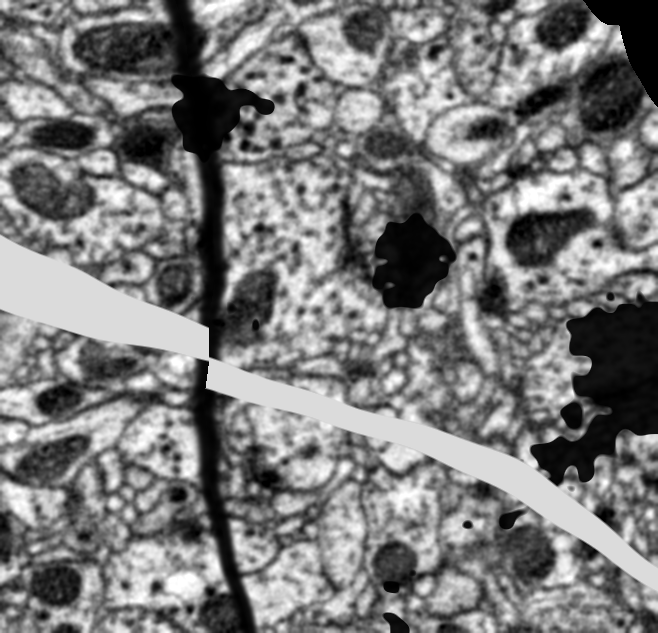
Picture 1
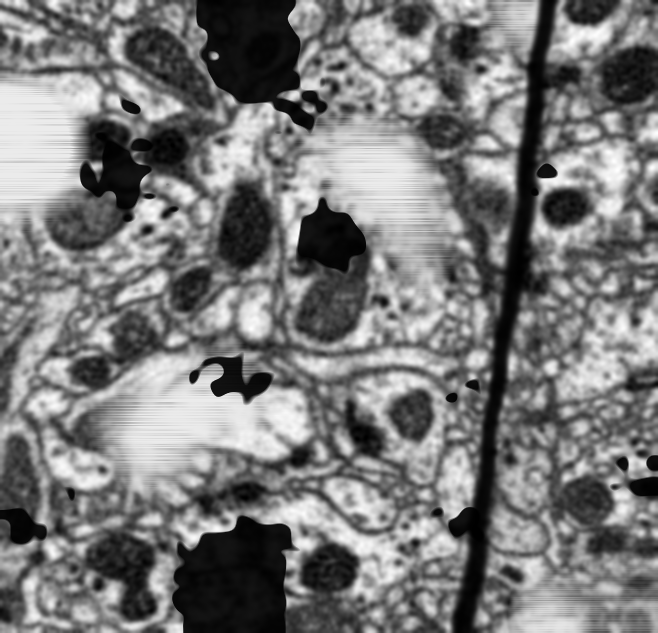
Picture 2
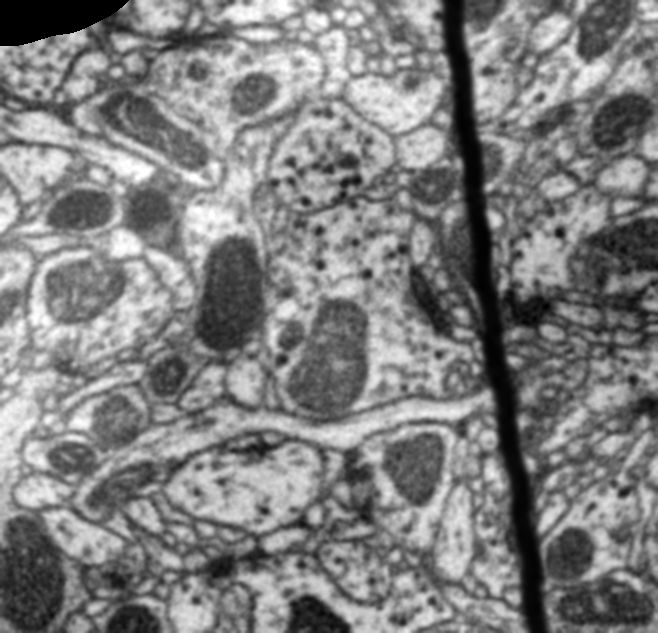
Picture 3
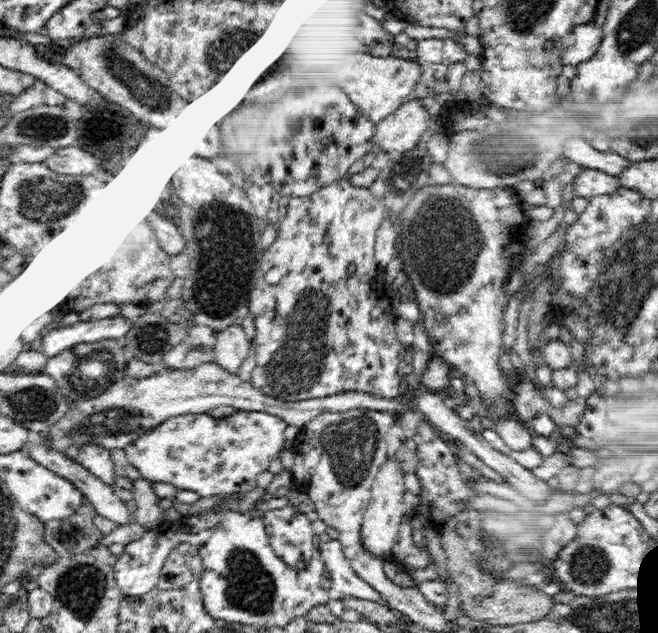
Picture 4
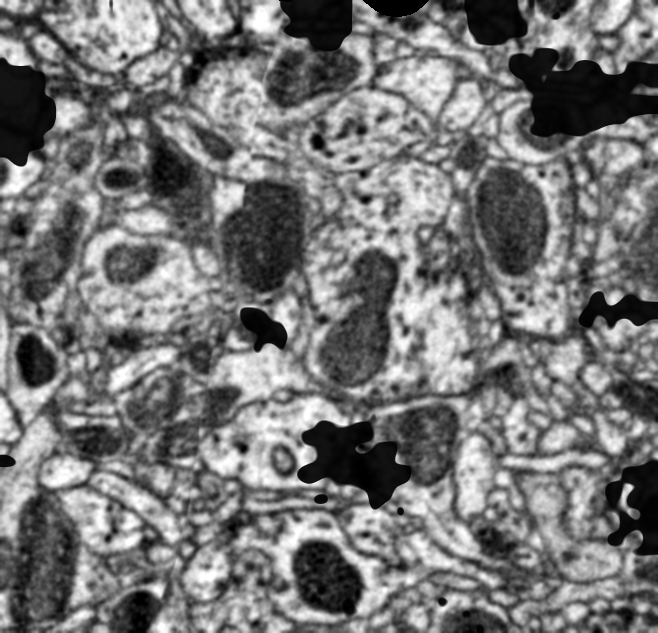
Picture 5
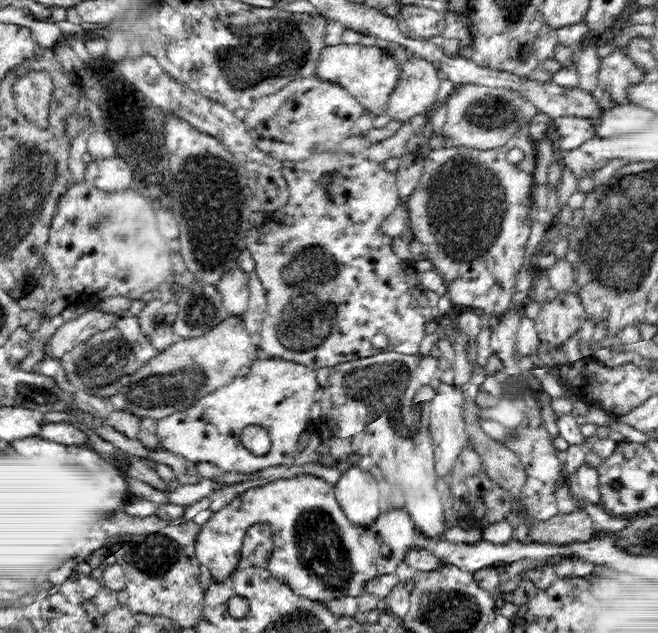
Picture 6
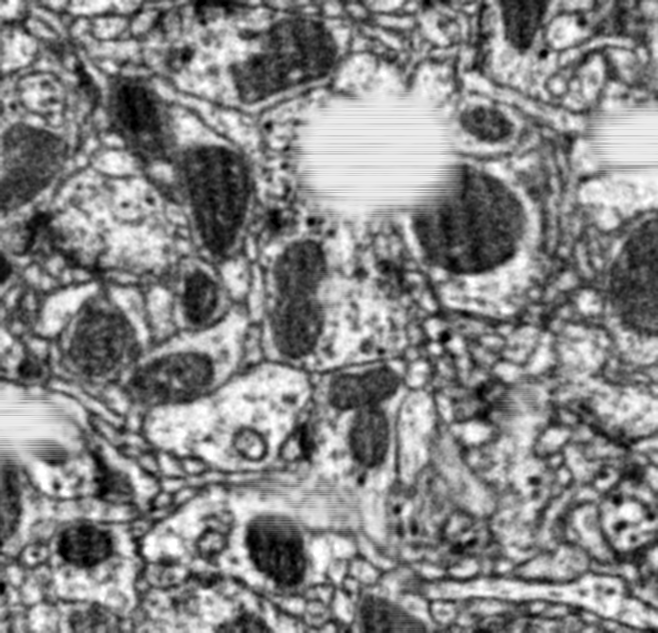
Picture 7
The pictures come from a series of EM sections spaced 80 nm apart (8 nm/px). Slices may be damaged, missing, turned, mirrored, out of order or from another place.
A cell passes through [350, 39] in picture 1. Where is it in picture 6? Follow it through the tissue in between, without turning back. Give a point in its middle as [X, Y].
[369, 72]

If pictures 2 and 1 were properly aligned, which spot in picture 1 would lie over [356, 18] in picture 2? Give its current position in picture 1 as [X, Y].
[305, 17]

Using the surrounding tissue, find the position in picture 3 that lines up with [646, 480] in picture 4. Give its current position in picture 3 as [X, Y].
[654, 439]

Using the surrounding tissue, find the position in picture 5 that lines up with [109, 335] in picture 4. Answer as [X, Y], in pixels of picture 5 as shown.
[166, 360]

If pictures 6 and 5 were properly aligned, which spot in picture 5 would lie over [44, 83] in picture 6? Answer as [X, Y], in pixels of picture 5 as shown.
[94, 141]

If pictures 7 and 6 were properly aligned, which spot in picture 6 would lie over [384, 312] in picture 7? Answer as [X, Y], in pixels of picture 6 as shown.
[400, 309]

